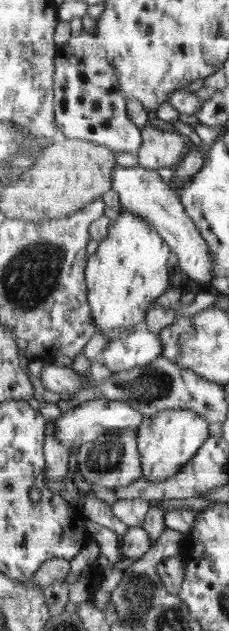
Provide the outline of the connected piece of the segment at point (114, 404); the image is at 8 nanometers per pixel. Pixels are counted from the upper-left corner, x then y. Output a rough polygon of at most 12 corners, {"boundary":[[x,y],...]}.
{"boundary":[[105,398],[79,404],[55,421],[57,439],[83,448],[98,433],[139,432],[145,415]]}

